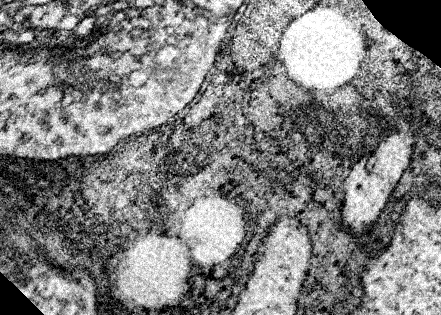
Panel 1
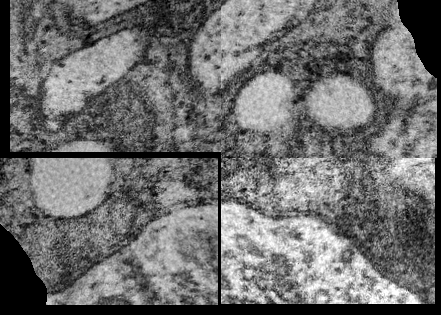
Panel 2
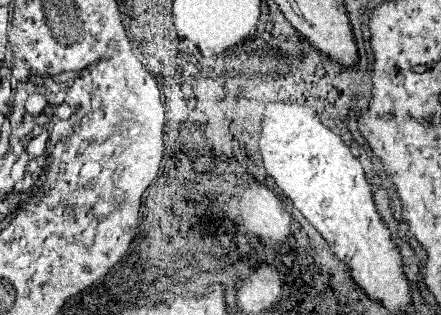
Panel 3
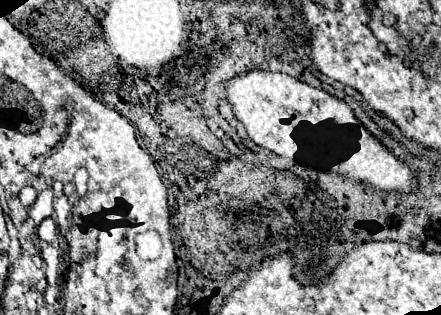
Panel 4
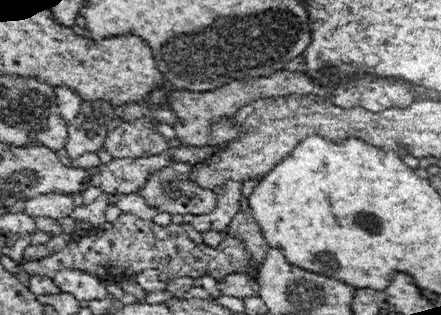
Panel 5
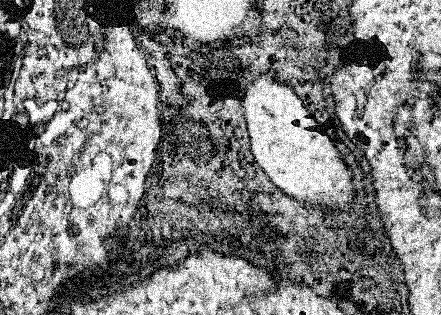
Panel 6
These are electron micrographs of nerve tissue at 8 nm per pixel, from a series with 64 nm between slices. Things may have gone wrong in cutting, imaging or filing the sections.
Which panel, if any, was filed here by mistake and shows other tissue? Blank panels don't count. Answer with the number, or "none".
5

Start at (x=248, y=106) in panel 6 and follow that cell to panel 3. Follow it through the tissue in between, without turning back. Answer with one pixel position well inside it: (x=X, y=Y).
(x=313, y=167)

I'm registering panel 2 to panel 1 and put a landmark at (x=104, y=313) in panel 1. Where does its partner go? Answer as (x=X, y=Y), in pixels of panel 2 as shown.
(x=404, y=105)

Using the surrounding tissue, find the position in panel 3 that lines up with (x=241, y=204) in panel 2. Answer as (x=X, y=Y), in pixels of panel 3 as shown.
(x=157, y=174)

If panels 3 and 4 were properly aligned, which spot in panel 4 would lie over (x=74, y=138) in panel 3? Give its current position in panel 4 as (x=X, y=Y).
(x=77, y=209)

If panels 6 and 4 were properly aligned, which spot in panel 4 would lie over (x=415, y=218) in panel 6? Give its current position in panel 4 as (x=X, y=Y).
(x=419, y=121)

